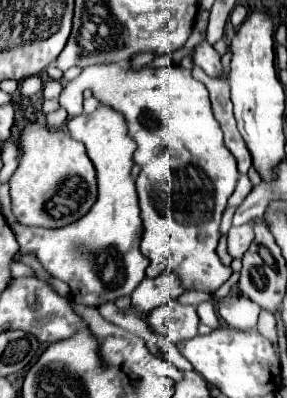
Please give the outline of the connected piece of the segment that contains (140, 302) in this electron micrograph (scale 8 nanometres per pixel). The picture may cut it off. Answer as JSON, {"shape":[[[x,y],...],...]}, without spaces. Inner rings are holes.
{"shape":[[[165,271],[157,279],[143,279],[139,287],[131,293],[131,305],[125,309],[129,315],[149,313],[151,309],[177,299],[181,293],[185,293],[185,287],[179,283],[177,275],[173,271]]]}

